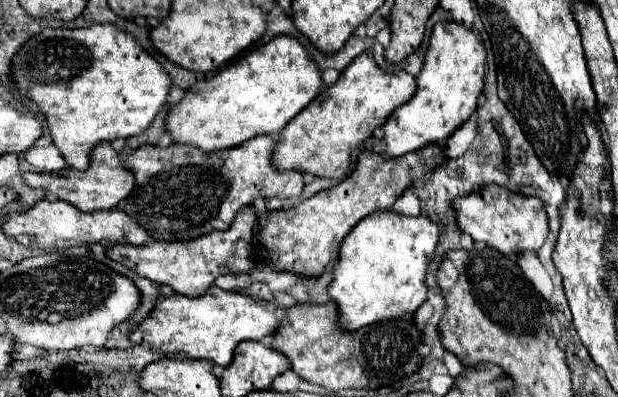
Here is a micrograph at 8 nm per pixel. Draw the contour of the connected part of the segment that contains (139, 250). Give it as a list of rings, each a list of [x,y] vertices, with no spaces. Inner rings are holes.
[[[253,205],[241,209],[227,231],[213,231],[189,241],[153,241],[149,245],[115,245],[107,249],[107,255],[113,261],[123,263],[131,271],[173,287],[185,297],[201,297],[219,275],[241,275],[251,273],[255,267],[267,267],[259,259],[259,243],[255,237],[255,227],[259,225],[259,215]]]

